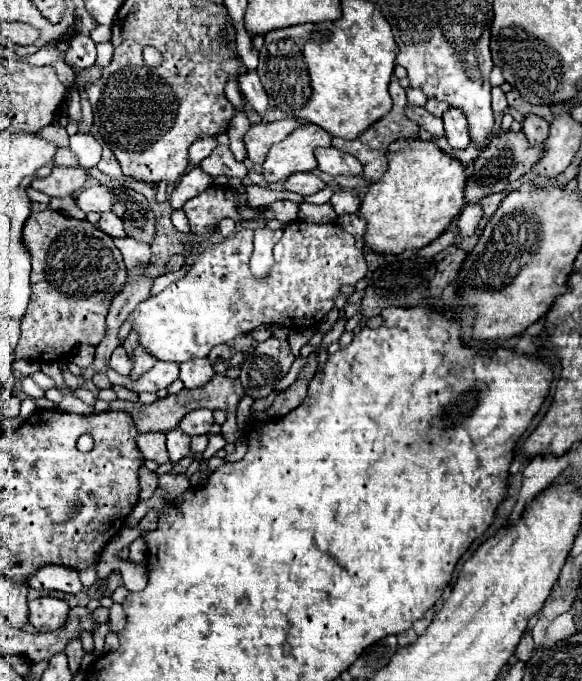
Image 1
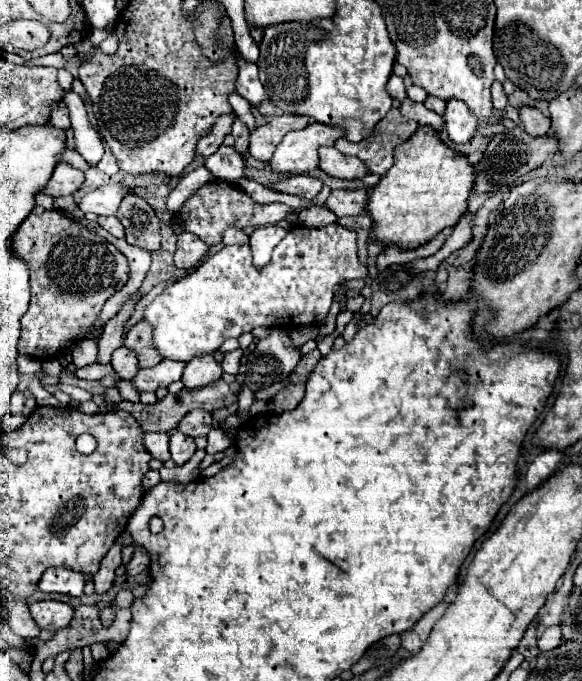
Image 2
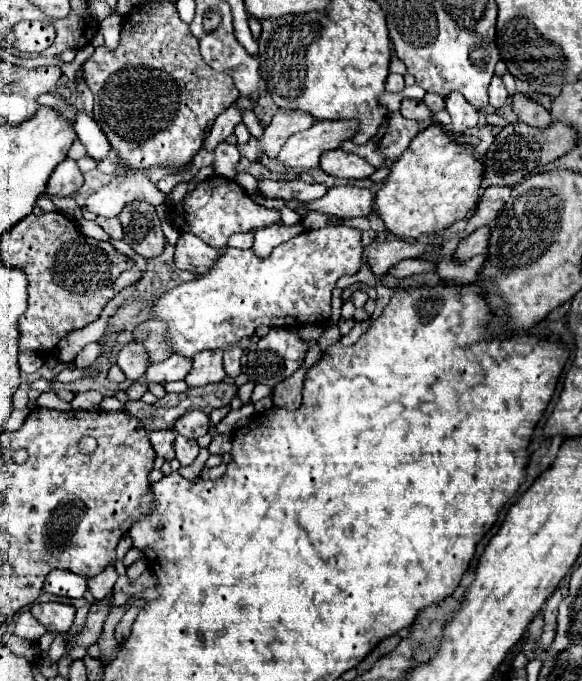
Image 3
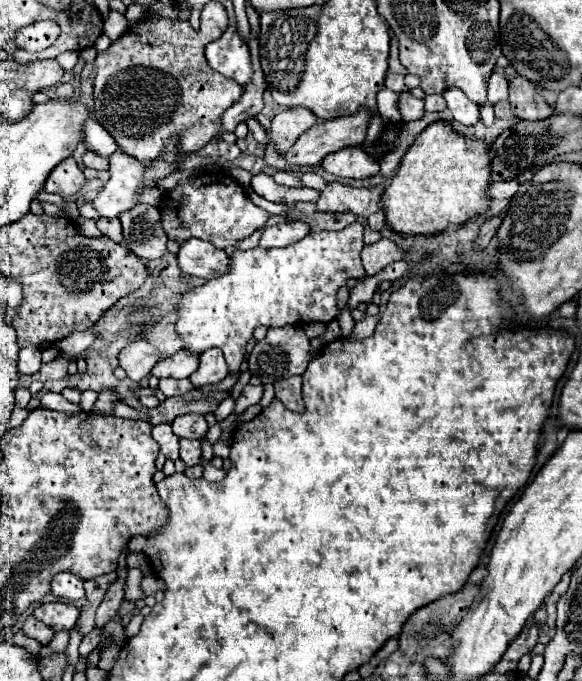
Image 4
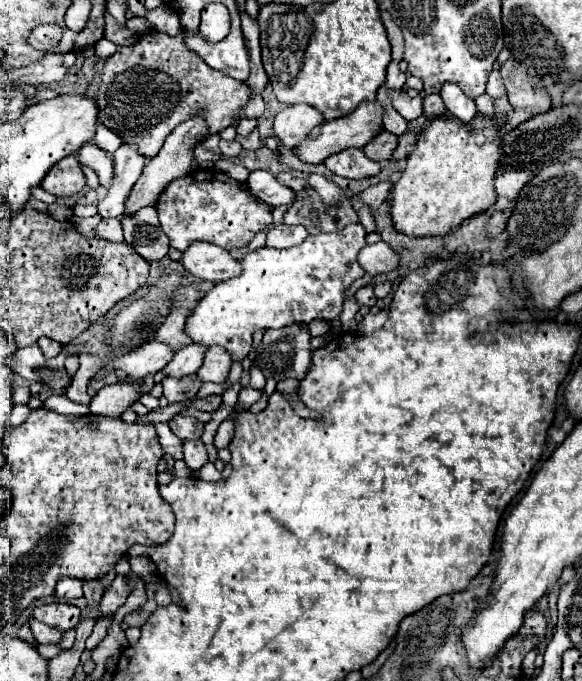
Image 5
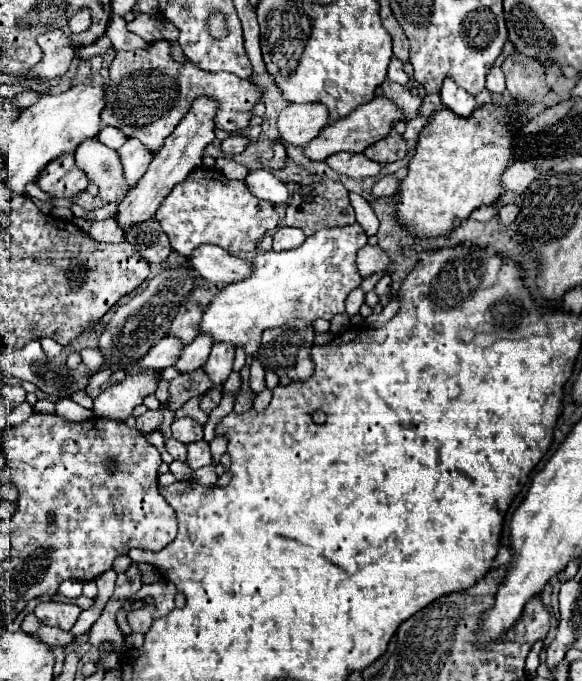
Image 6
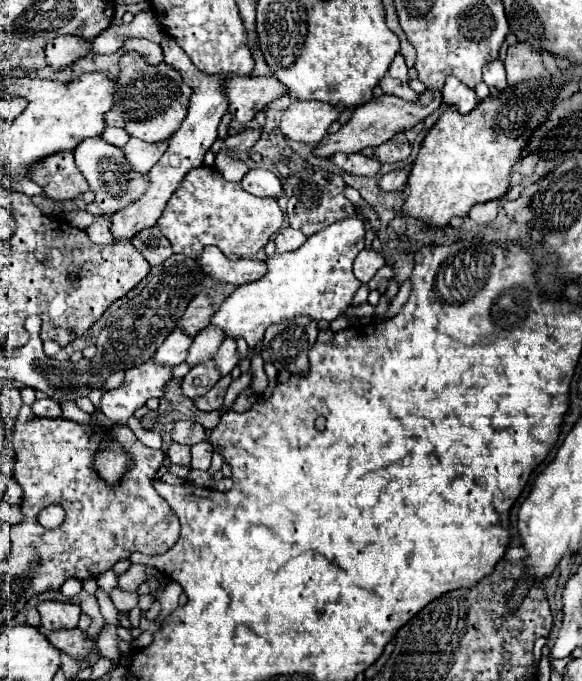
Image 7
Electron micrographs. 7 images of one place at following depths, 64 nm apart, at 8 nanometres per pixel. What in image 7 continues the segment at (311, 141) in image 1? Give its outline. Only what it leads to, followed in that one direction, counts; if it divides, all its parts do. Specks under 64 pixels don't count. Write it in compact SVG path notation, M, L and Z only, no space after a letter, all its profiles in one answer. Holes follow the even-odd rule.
M426 90L424 94L420 94L420 100L416 104L408 104L396 96L388 96L382 94L374 100L370 100L368 104L358 106L352 112L352 118L340 126L338 132L334 134L326 134L324 140L314 148L314 156L318 158L330 158L336 152L360 152L366 146L380 146L384 142L388 142L396 132L404 132L406 128L412 128L414 124L418 124L420 120L424 120L426 116L430 116L432 112L436 112L442 104L442 94L438 90Z

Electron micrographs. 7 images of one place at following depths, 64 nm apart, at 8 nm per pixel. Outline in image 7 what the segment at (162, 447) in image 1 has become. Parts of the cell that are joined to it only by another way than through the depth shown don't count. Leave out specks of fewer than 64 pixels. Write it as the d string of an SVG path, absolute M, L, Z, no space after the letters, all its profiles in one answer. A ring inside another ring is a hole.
M172 442L166 454L168 454L168 458L172 460L172 464L184 464L184 466L190 464L190 446Z

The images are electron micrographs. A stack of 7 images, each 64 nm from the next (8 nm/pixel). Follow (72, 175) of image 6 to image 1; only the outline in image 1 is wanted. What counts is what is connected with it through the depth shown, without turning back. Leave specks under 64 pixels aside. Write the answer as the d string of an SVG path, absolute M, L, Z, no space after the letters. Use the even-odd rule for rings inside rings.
M52 168L50 176L32 180L32 188L40 190L48 196L70 196L80 190L86 182L88 174L84 168Z

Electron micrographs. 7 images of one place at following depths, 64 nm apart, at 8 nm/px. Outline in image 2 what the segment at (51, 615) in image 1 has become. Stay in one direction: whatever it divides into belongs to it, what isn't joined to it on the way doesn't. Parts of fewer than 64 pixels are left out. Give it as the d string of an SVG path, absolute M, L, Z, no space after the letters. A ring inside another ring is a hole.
M40 600L30 604L32 618L40 626L40 630L48 630L48 632L56 632L68 626L68 622L72 620L72 612L74 610L70 604L58 600Z

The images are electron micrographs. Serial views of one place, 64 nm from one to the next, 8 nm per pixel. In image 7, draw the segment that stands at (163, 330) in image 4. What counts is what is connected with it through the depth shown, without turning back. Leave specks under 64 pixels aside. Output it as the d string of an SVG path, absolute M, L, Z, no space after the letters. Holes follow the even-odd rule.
M198 294L192 298L182 318L178 318L176 328L180 328L186 336L194 338L204 326L208 326L208 316L212 316L212 312L214 308L210 306L210 300L206 298L206 294Z

